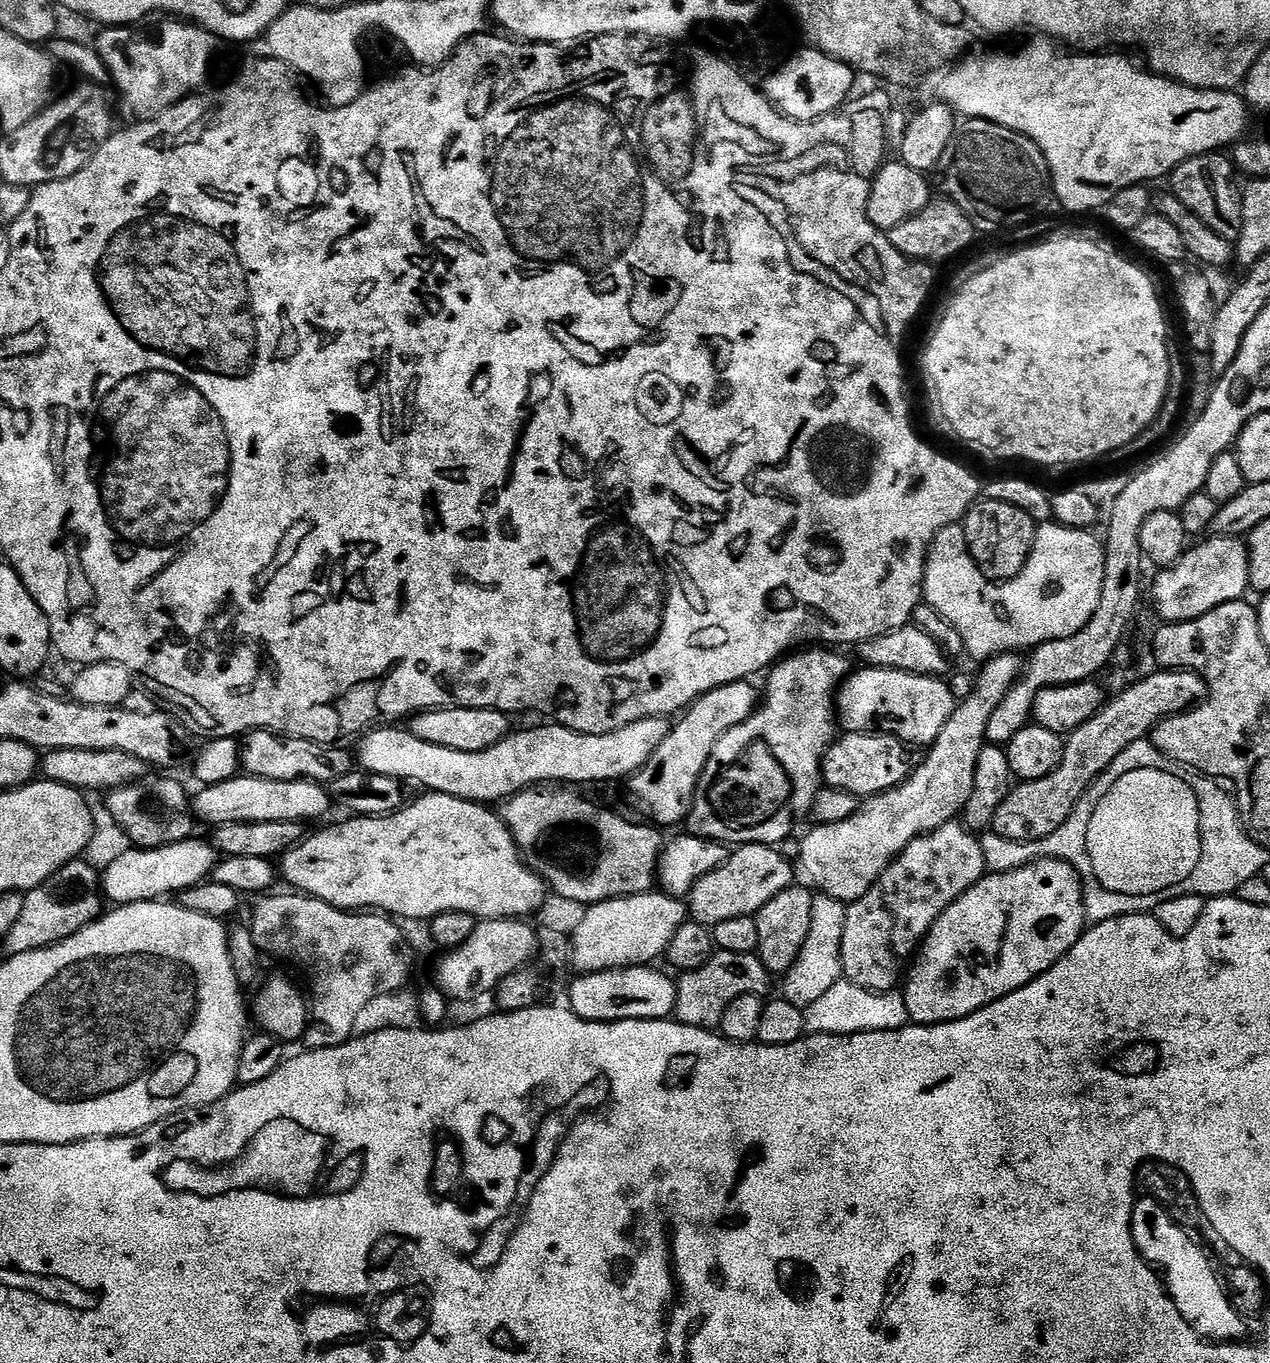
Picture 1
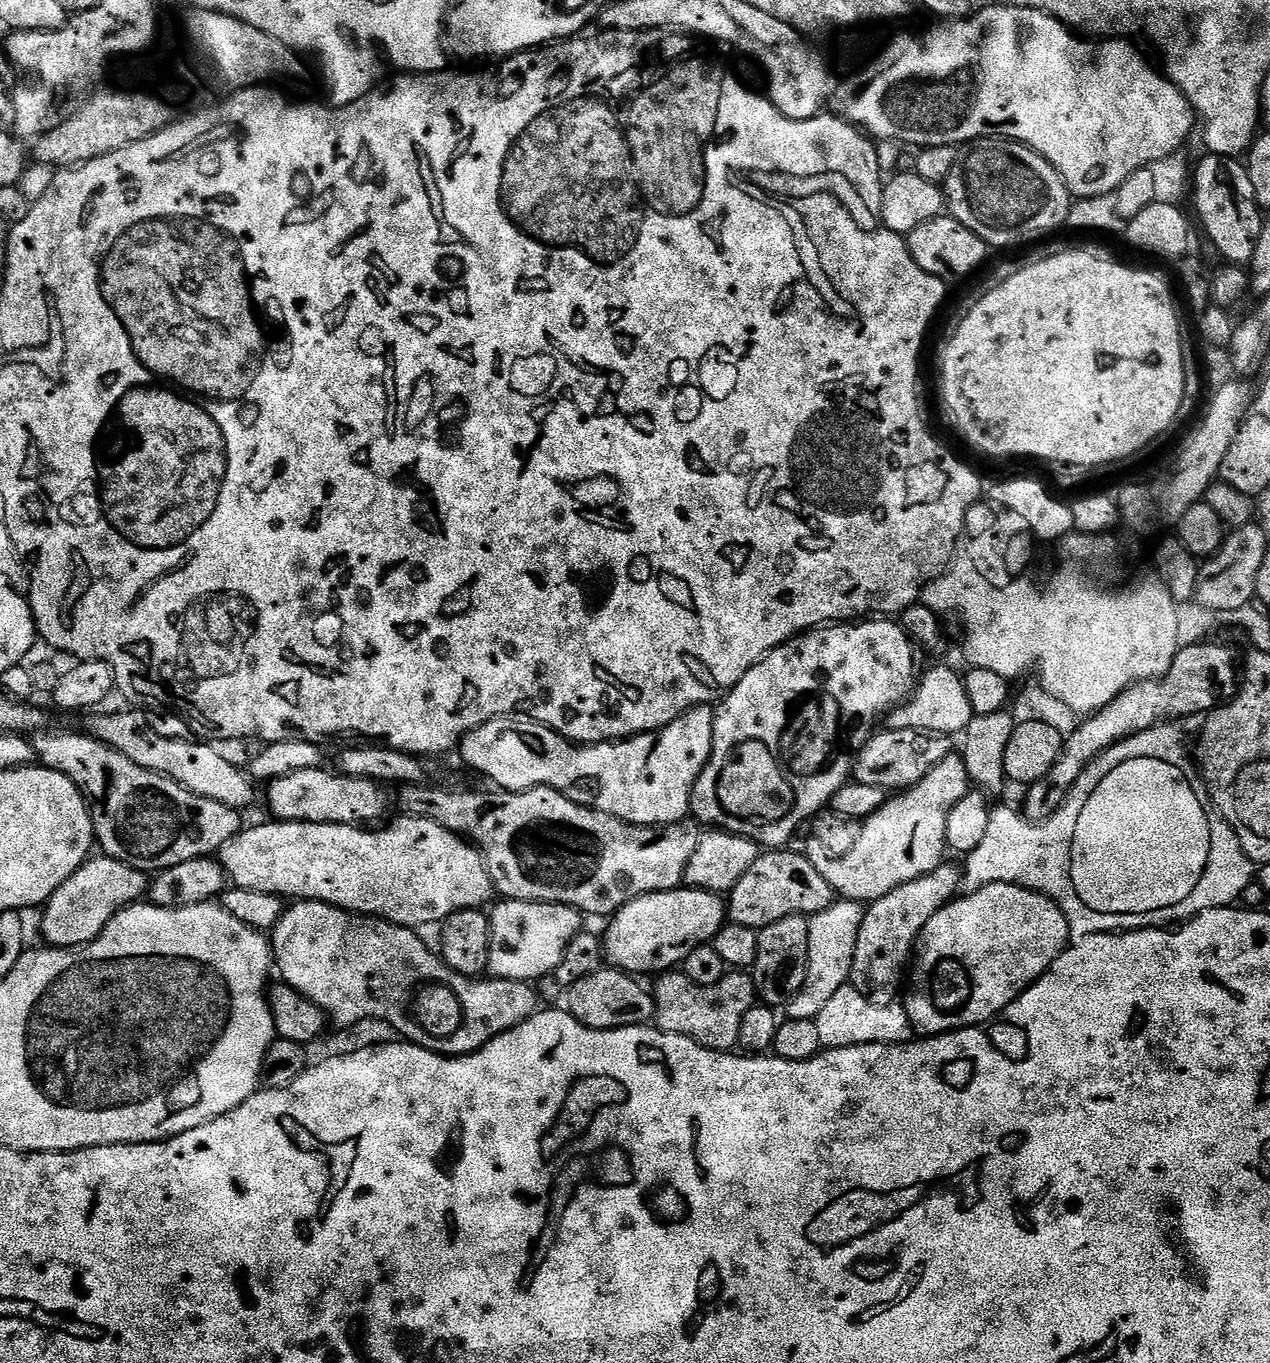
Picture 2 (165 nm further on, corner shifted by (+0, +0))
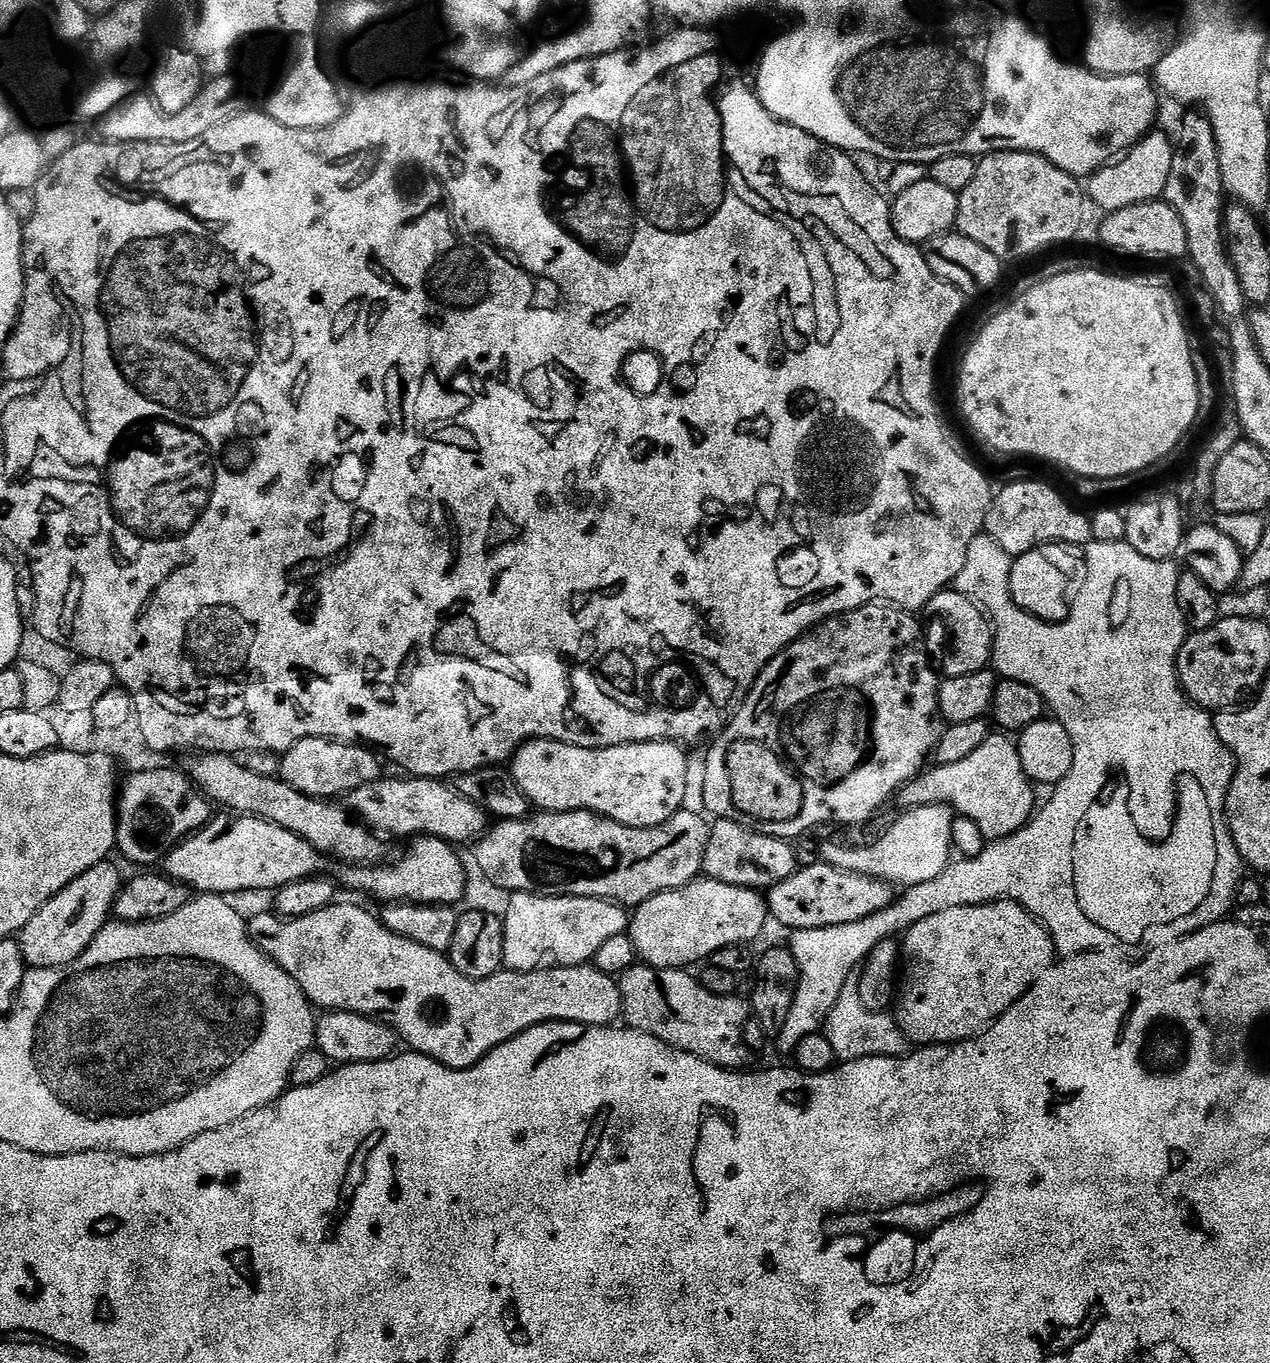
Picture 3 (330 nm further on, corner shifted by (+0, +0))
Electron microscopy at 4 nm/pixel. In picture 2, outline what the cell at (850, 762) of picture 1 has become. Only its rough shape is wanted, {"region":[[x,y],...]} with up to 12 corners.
{"region":[[869,735],[857,784],[907,790],[953,755],[947,735]]}

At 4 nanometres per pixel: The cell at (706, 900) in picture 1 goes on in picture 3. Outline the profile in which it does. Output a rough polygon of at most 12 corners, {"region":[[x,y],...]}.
{"region":[[835,863],[767,889],[787,930],[846,926],[886,910],[893,885]]}

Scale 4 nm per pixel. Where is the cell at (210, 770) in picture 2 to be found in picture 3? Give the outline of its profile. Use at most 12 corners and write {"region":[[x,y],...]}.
{"region":[[204,752],[209,801],[257,816],[325,857],[364,866],[383,839],[343,803]]}

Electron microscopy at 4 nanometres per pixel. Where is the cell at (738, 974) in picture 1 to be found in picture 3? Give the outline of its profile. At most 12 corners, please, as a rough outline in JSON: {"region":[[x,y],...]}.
{"region":[[691,971],[618,977],[627,1027],[744,1070],[750,1004]]}

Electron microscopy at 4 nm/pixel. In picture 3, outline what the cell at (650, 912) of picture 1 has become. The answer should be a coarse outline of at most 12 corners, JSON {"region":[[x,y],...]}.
{"region":[[697,878],[631,913],[652,968],[688,970],[751,945],[770,913],[757,889]]}

